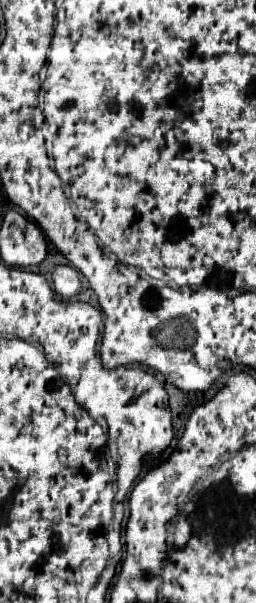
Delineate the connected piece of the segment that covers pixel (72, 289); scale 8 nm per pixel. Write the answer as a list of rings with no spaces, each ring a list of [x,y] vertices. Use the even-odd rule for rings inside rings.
[[[58,265],[52,273],[52,281],[54,281],[56,293],[64,299],[70,299],[80,291],[80,279],[78,279],[78,271],[74,267]]]

